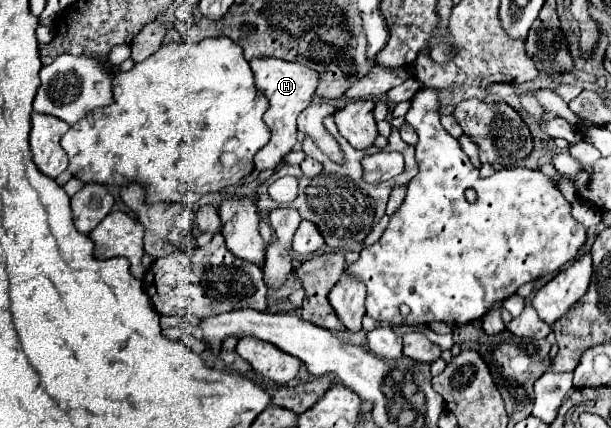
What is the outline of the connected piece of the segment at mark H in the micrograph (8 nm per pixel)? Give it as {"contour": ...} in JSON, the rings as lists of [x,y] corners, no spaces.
{"contour":[[[254,58],[254,60],[250,60],[250,66],[254,72],[256,90],[264,98],[268,98],[268,104],[270,104],[264,114],[264,122],[266,122],[268,130],[272,132],[270,142],[254,156],[254,168],[258,172],[268,170],[268,168],[274,170],[296,144],[296,118],[312,102],[314,90],[318,86],[318,74],[302,64],[284,62],[280,58]]]}

